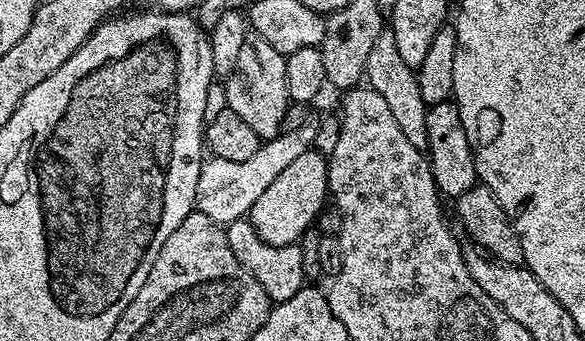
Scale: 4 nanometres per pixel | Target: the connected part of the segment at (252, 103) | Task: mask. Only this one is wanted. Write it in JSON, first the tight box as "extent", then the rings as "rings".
{"extent":[224,34,290,141],"rings":[[[251,34],[240,45],[236,65],[224,79],[226,83],[225,106],[232,113],[236,113],[236,117],[242,118],[262,141],[275,139],[283,130],[282,119],[290,103],[288,85],[284,85],[285,64],[286,56],[272,49],[268,41],[264,41],[256,34]]]}

